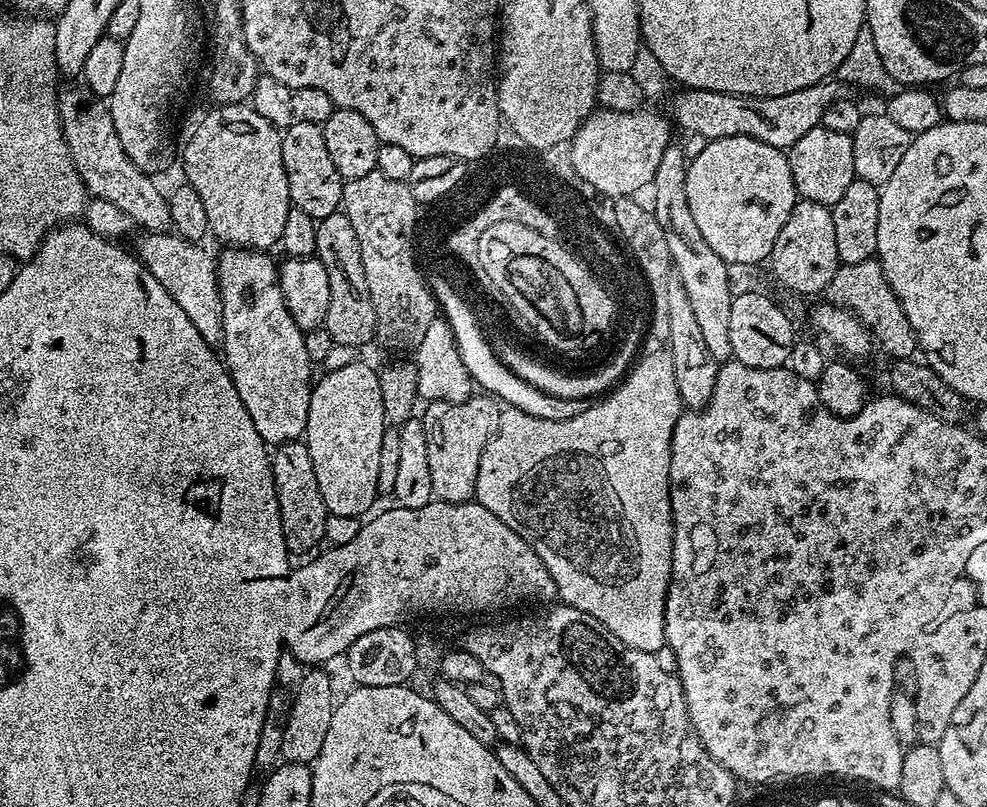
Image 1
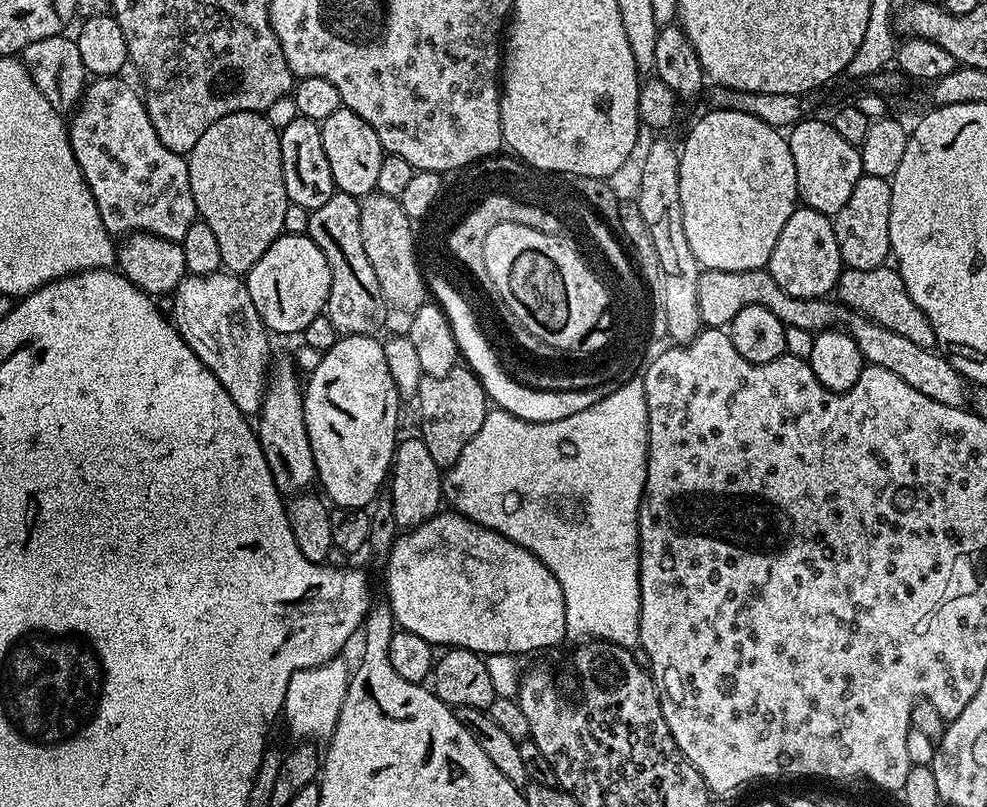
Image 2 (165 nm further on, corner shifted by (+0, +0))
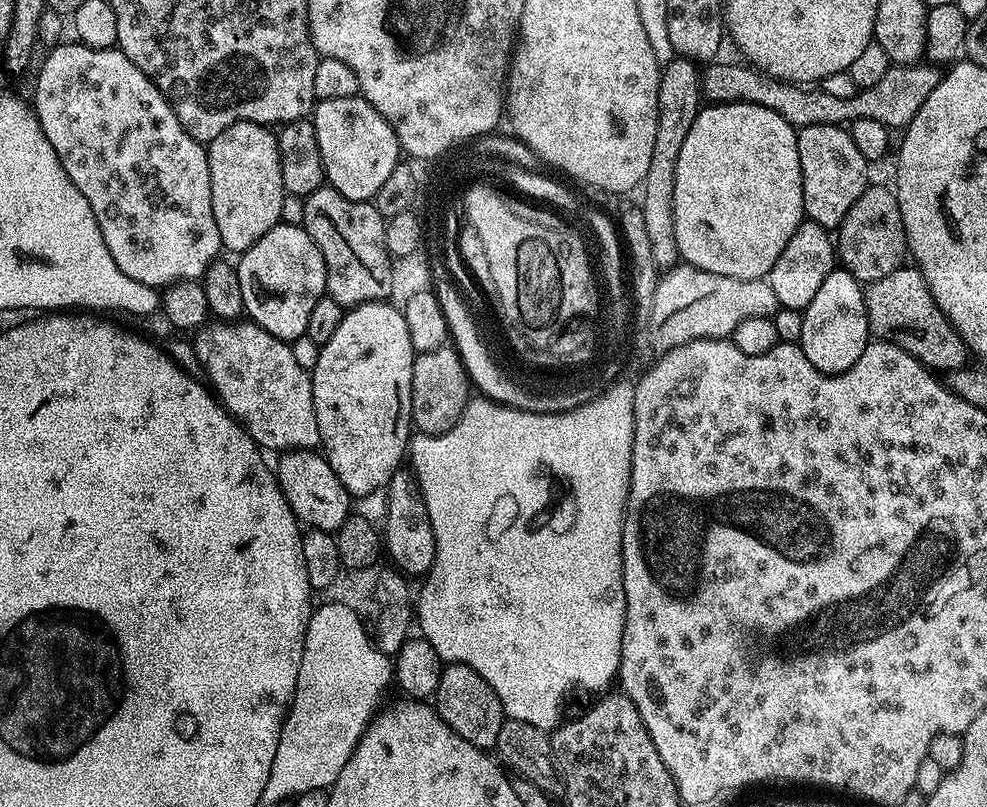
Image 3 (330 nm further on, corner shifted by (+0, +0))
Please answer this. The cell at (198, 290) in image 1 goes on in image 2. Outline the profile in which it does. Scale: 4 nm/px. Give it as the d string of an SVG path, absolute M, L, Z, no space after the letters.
M221 270L209 276L185 275L176 291L171 293L171 319L180 336L198 354L198 358L226 386L230 398L234 398L234 406L245 414L256 414L260 411L260 403L264 400L264 390L268 386L270 377L270 363L268 364L268 339L270 333L265 328L258 310L254 310L254 302L250 302L250 290L247 283L239 275L227 270Z

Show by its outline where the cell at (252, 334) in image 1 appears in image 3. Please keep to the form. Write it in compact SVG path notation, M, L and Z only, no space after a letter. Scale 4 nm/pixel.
M306 448L284 450L279 456L280 461L274 464L276 481L297 520L308 528L335 534L342 522L346 522L351 509L348 507L354 504L354 500L342 482L338 482L338 474L334 474L330 462L319 451Z

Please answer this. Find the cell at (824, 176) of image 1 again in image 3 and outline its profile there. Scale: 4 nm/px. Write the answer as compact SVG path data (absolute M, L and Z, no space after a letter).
M839 124L806 126L797 131L796 141L798 162L802 166L804 215L818 226L829 230L839 229L850 206L854 206L854 202L862 198L870 186L870 162L862 158L858 146L854 146L854 138L850 138L847 127Z

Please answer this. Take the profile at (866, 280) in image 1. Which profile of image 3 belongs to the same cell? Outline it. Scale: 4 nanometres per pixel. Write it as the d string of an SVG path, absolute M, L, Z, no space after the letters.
M901 266L886 274L886 278L871 281L864 288L864 305L869 333L877 340L885 340L906 350L925 368L947 374L969 363L968 345L946 318L946 314L938 310L919 268Z

